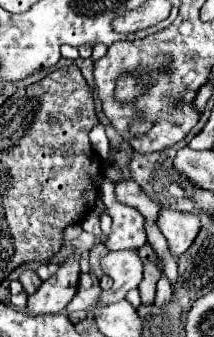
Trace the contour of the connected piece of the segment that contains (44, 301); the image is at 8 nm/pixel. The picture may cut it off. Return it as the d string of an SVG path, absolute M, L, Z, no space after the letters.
M74 252L62 262L62 268L40 284L40 288L28 296L26 312L30 316L44 316L44 314L58 314L66 308L68 300L76 294L78 288L78 274L80 274L80 254Z

